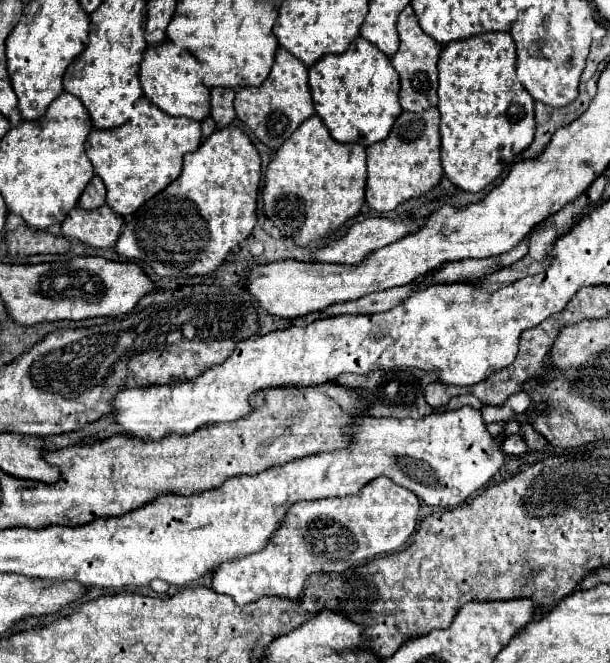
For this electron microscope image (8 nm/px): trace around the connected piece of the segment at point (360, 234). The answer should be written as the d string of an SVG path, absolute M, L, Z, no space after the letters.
M385 217L363 219L349 227L345 235L333 241L333 245L325 245L313 253L313 261L319 263L347 263L357 265L363 257L375 249L381 249L405 233L415 231L419 221L391 221Z

